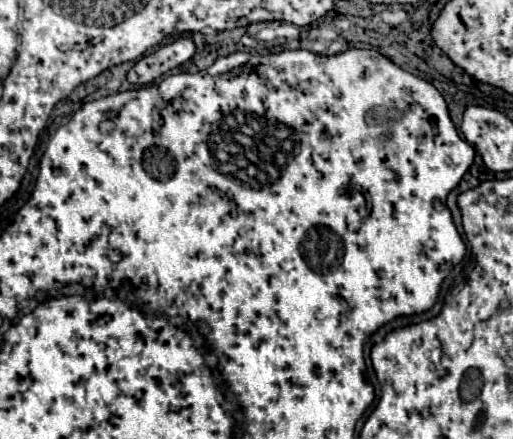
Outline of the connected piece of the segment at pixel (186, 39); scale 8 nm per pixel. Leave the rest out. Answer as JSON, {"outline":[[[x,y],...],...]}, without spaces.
{"outline":[[[189,34],[163,44],[159,50],[155,50],[153,54],[143,56],[127,74],[131,84],[149,84],[153,80],[157,80],[159,76],[167,74],[171,68],[177,68],[181,64],[185,64],[187,60],[191,60],[191,56],[195,54],[195,42]]]}

